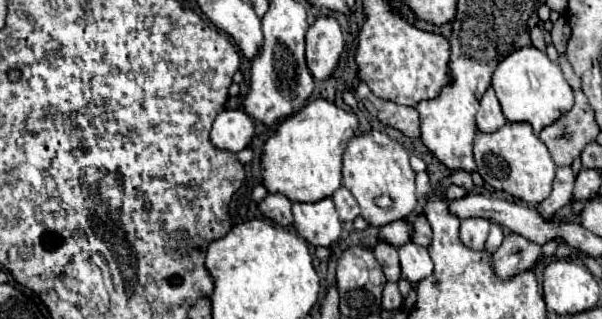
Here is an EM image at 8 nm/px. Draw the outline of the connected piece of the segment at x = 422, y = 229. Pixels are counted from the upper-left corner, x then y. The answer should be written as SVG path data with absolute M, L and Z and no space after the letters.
M416 214L410 224L412 224L410 240L414 244L418 244L418 246L428 246L430 244L430 236L432 236L432 228L430 228L426 216L424 214Z

